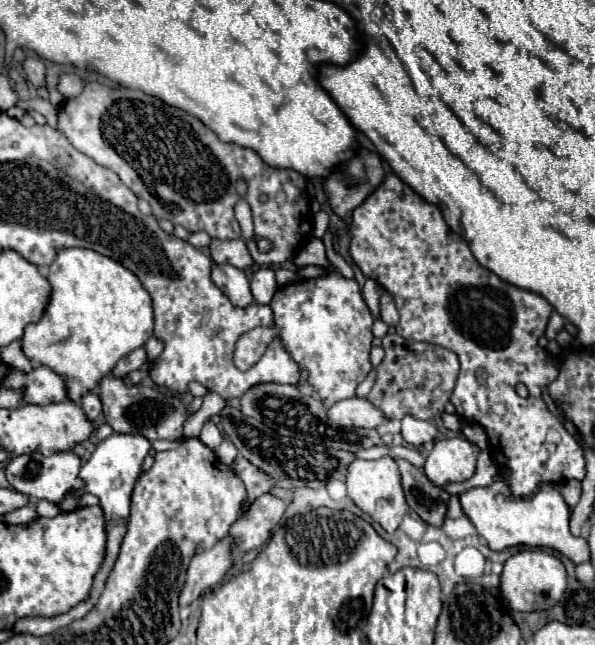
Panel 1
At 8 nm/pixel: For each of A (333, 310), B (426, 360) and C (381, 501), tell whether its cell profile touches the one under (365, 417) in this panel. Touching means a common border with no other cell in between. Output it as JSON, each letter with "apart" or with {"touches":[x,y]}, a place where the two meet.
{"A":{"touches":[340,400]},"B":{"touches":[379,408]},"C":"apart"}

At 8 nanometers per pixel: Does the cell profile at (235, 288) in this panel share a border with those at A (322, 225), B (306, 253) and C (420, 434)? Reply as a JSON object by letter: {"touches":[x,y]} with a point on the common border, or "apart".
{"A":"apart","B":"apart","C":"apart"}

